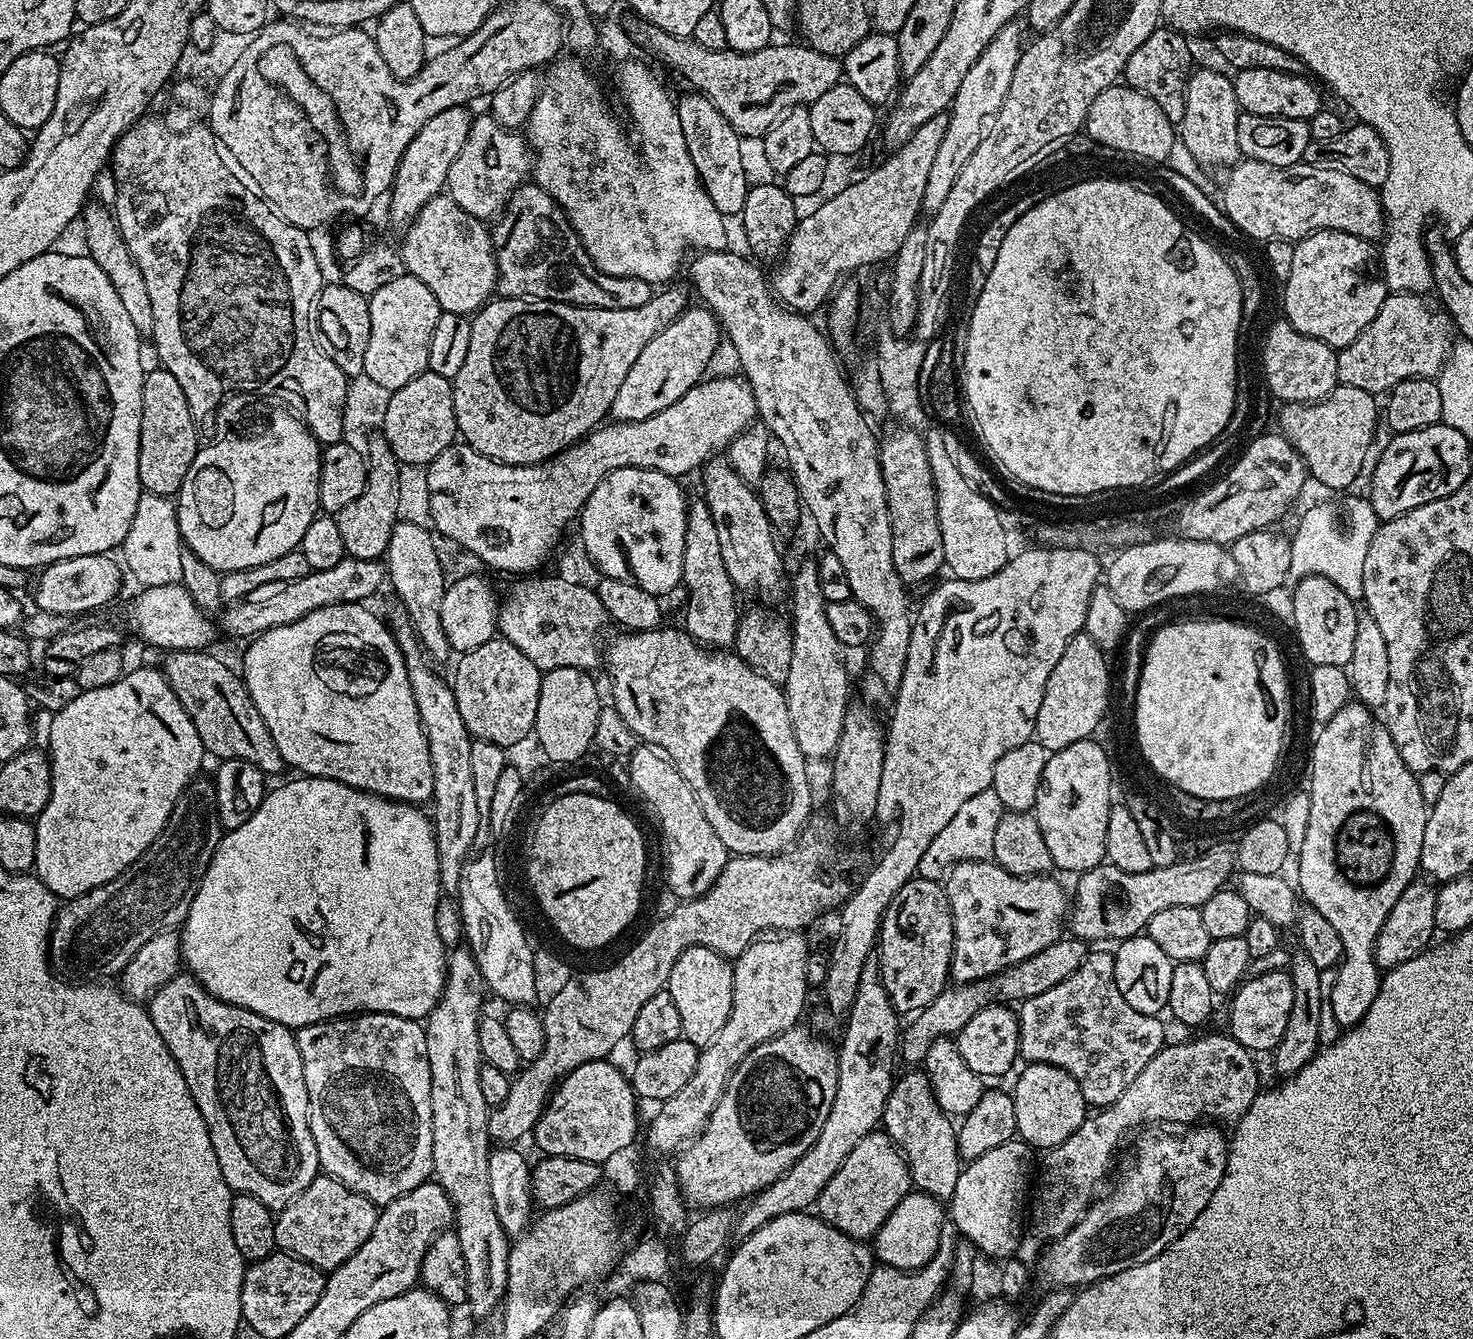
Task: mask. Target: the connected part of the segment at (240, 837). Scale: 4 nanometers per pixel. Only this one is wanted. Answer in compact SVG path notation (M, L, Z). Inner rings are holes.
M301 775L300 780L288 780L285 784L280 784L276 789L269 791L264 797L264 801L242 822L242 826L225 831L220 838L220 844L216 848L214 858L198 886L198 894L194 894L194 902L190 902L188 917L184 920L182 931L180 932L180 955L182 964L191 975L196 977L196 981L214 998L218 998L227 1004L242 1006L246 1010L254 1010L254 1014L262 1014L262 1018L270 1018L270 1022L278 1022L282 1026L290 1029L305 1028L311 1024L320 1024L323 1020L333 1018L343 1018L353 1014L363 1014L365 1012L385 1012L394 1014L398 1018L407 1020L423 1021L434 1010L434 1006L440 1000L440 995L444 989L444 974L446 971L446 945L438 934L438 926L435 924L435 910L442 897L440 887L440 875L438 874L438 850L436 849L436 832L432 828L432 821L427 815L424 816L419 807L414 804L402 804L398 800L388 800L385 796L374 796L371 792L363 792L357 788L346 786L337 780L327 780L321 776Z

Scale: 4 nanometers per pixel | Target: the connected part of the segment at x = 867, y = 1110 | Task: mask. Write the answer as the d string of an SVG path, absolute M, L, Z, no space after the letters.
M879 955L866 958L862 978L858 978L856 997L848 1007L846 1019L848 1025L844 1028L844 1037L838 1043L836 1054L838 1090L834 1094L834 1106L830 1106L830 1114L826 1114L822 1134L818 1134L814 1146L810 1146L808 1153L790 1166L781 1180L766 1186L743 1205L744 1213L735 1217L734 1232L737 1237L754 1234L754 1230L766 1226L766 1222L782 1214L811 1209L811 1204L813 1207L819 1201L822 1190L826 1190L826 1182L830 1182L830 1178L838 1174L838 1166L846 1162L850 1150L854 1150L866 1134L877 1131L883 1121L884 1107L894 1083L892 1067L898 1064L902 1021L886 994L886 988L882 986Z

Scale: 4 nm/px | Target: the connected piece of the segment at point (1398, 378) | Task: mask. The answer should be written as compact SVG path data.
M1397 292L1385 298L1378 314L1374 314L1374 322L1370 322L1370 326L1366 326L1366 330L1362 330L1362 334L1358 334L1354 342L1350 342L1350 346L1337 351L1339 383L1358 386L1358 390L1366 390L1373 394L1384 394L1406 378L1439 377L1440 367L1447 360L1448 352L1454 343L1454 325L1448 319L1447 312L1435 312L1424 300L1427 299L1423 295L1414 292Z

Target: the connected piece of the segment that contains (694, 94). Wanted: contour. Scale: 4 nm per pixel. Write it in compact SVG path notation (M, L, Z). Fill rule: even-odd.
M688 90L684 97L679 97L676 109L678 122L682 122L682 134L686 138L686 150L690 150L694 170L698 170L698 178L706 194L710 194L710 202L718 206L725 218L739 217L742 206L746 206L746 194L750 187L750 179L744 173L744 152L740 149L742 138L734 126L722 118L718 106L695 90Z

